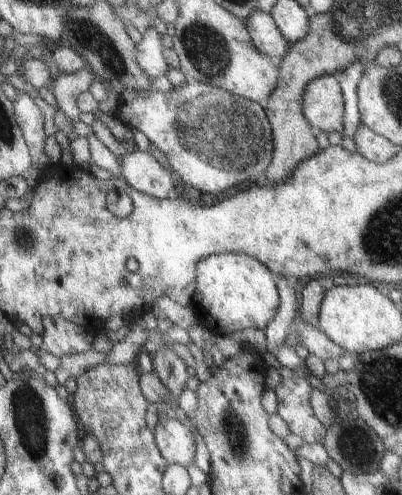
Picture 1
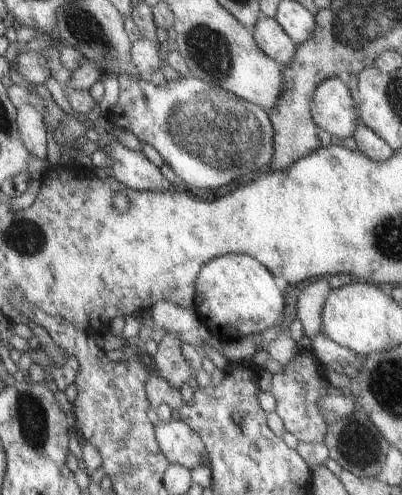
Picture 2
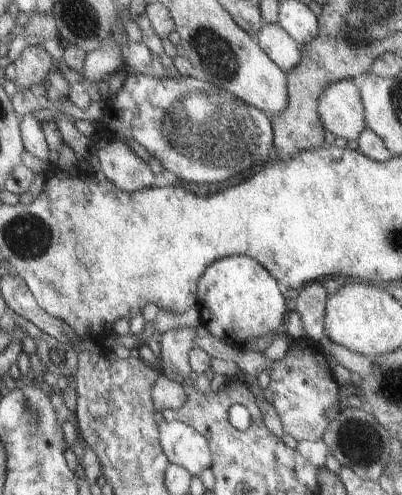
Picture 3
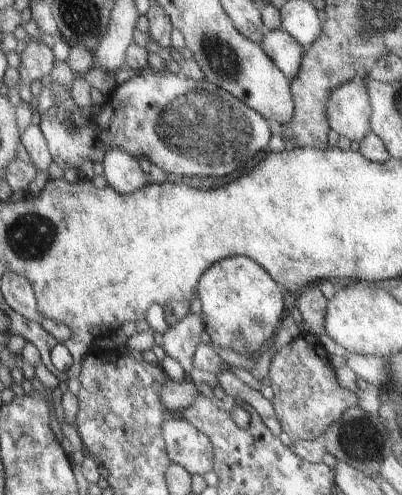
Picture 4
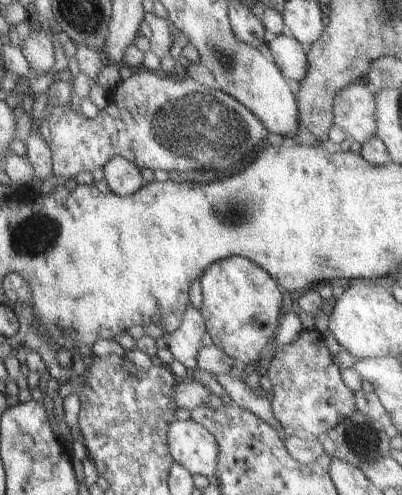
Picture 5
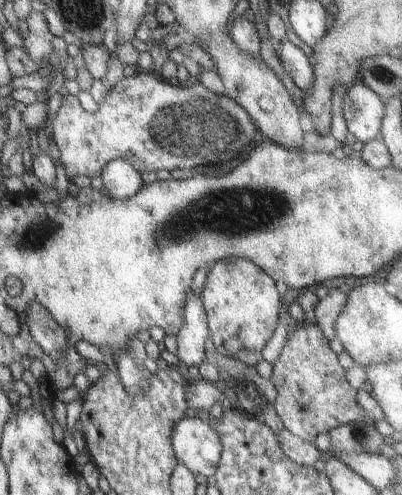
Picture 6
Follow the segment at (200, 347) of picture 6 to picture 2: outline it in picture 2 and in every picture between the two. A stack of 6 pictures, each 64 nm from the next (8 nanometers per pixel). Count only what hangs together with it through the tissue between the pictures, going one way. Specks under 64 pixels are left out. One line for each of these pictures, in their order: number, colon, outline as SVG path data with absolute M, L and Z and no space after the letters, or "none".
2: M167 332L159 346L157 346L157 352L153 354L151 358L151 368L157 370L157 376L165 378L171 386L179 388L183 386L191 374L189 374L189 364L187 360L183 358L183 342L177 338L175 332Z
3: M183 326L183 328L171 328L161 334L159 340L159 360L161 368L163 364L173 366L183 380L189 376L191 366L189 366L189 352L195 348L193 344L195 338L195 328Z
4: M187 314L187 316L181 318L181 322L167 328L165 334L163 334L161 348L165 350L165 356L179 362L181 368L185 370L185 374L191 374L191 370L193 370L191 358L193 358L197 346L201 344L199 342L201 330L205 330L201 316Z
5: M187 306L183 312L183 320L177 326L175 332L165 332L163 334L163 342L165 342L165 350L169 350L169 354L173 356L175 362L179 362L185 370L195 370L195 356L199 352L201 338L203 334L207 334L205 324L201 320L201 310Z

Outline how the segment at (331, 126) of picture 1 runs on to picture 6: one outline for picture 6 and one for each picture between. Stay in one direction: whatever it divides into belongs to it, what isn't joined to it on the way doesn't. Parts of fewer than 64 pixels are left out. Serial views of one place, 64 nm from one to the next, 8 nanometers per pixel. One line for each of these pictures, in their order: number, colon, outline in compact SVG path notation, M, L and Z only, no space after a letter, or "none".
2: M329 78L321 82L311 98L309 110L313 122L321 130L341 140L353 136L353 132L361 124L357 102L349 86L345 84L345 78Z
3: M337 80L327 86L317 102L317 114L325 130L347 142L361 136L365 126L365 106L355 80Z
4: M351 80L337 86L327 102L327 122L333 132L361 142L371 132L371 106L367 86Z
5: M359 80L337 90L331 104L331 126L359 144L375 136L373 88Z
6: M353 82L347 88L343 88L341 106L349 140L367 144L379 138L383 100L375 92L371 92L361 82Z

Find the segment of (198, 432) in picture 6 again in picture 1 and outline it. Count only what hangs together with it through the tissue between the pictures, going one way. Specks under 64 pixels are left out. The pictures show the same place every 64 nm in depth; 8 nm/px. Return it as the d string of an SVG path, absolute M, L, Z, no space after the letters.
M169 416L167 420L157 422L157 426L153 428L153 436L155 446L165 458L167 466L181 464L187 468L189 464L193 464L195 436L185 424L177 422L177 418Z

